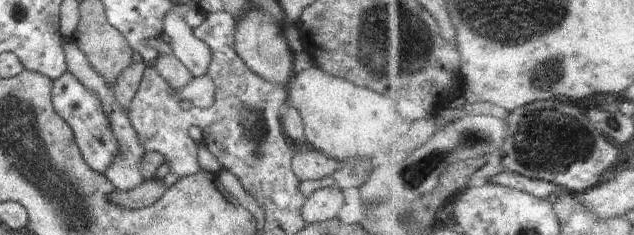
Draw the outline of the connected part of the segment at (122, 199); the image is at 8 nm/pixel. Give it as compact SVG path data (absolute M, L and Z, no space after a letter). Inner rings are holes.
M152 178L129 191L114 189L107 199L127 209L141 209L160 200L166 191L167 188L160 179Z

